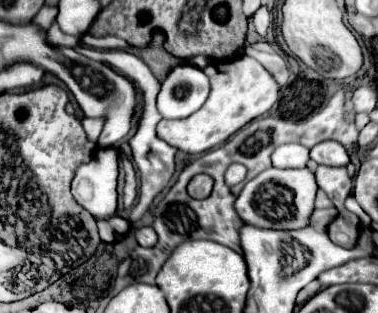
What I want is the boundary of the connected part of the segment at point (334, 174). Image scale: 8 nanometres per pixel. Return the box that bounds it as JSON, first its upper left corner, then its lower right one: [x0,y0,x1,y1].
[316,167,352,207]

